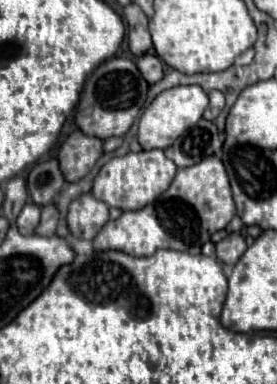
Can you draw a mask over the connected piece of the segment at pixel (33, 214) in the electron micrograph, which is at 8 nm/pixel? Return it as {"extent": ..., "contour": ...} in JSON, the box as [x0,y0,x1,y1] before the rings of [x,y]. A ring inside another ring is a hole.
{"extent":[17,203,41,235],"contour":[[[27,203],[21,211],[21,215],[17,217],[17,229],[21,235],[31,235],[33,229],[39,225],[39,215],[41,209],[35,207],[35,203]]]}

